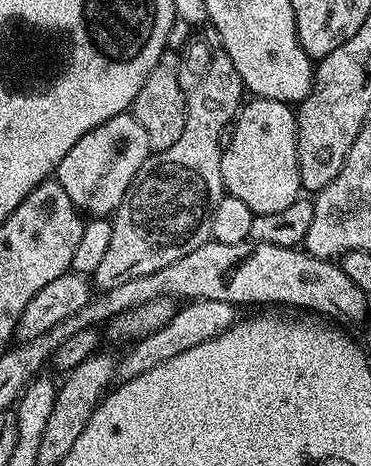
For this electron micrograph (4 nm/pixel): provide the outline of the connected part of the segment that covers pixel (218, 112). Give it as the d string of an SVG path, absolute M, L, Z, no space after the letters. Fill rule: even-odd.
M206 26L195 32L198 33L194 37L191 35L186 41L186 47L181 49L178 62L180 90L186 99L184 130L178 141L168 146L168 150L150 154L127 186L123 200L112 216L112 238L108 241L108 251L104 258L100 258L100 266L96 266L92 273L95 289L120 286L132 278L164 270L164 266L172 266L176 258L192 254L196 246L204 246L212 238L212 214L224 194L220 178L220 132L237 117L244 103L244 89L240 74L236 74L236 66L232 66L232 58L228 58L228 50L224 50L224 42L220 42L218 31Z

